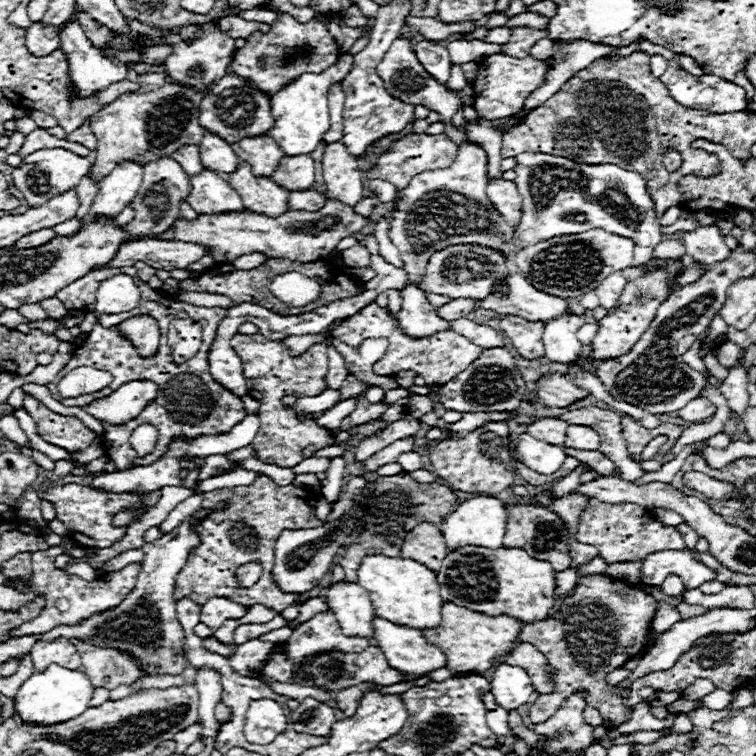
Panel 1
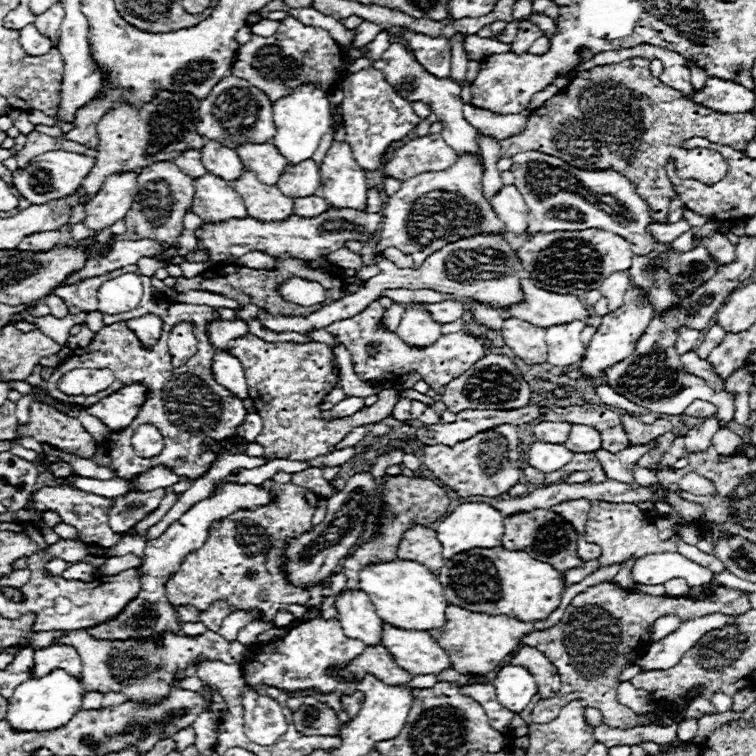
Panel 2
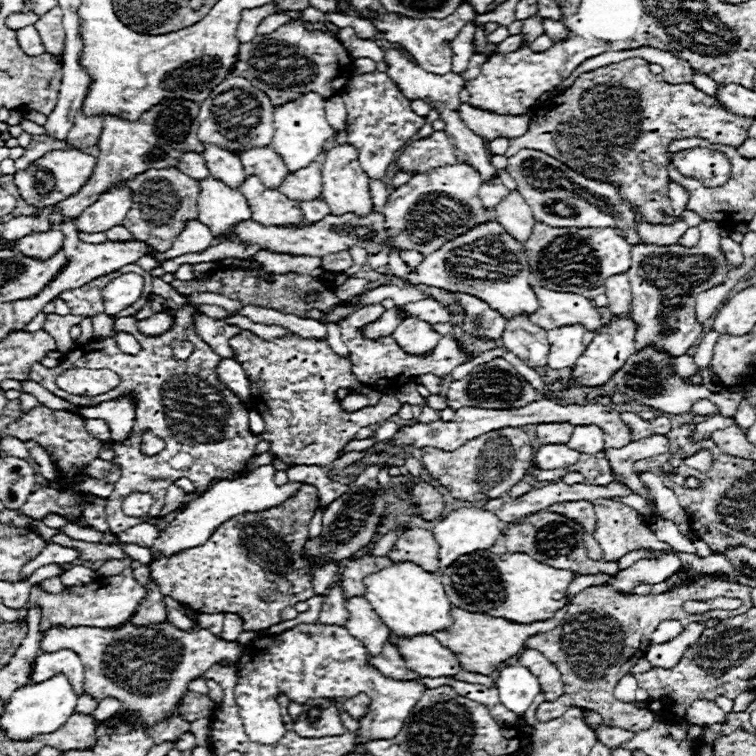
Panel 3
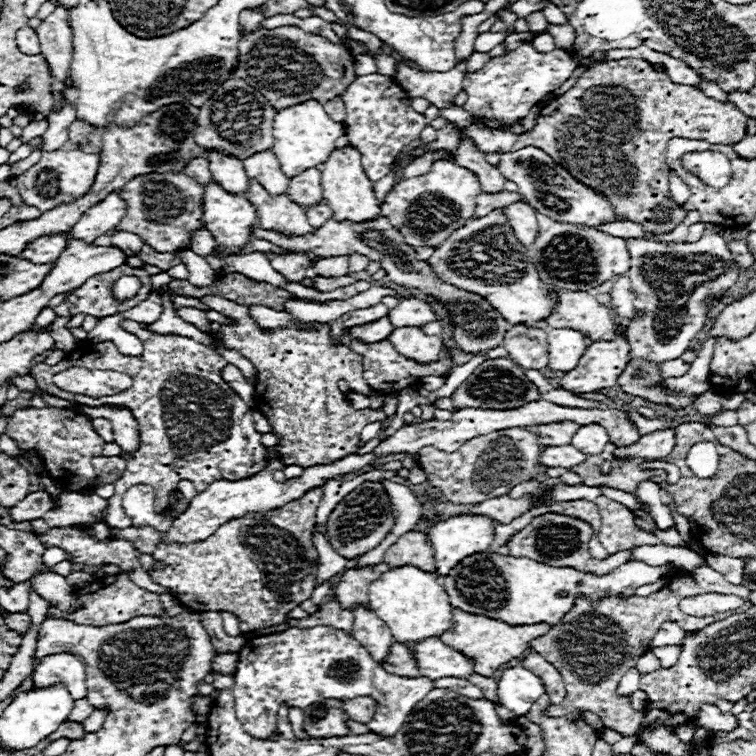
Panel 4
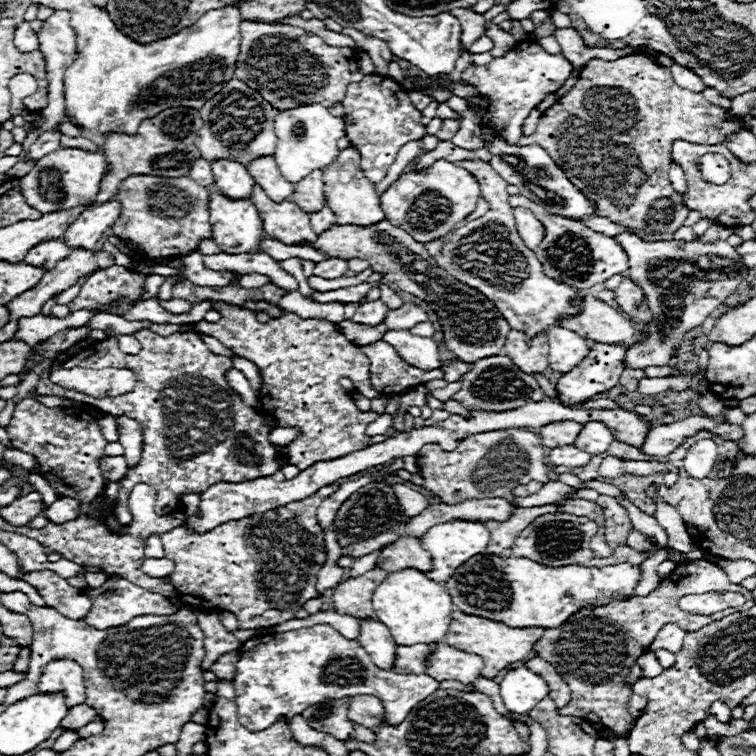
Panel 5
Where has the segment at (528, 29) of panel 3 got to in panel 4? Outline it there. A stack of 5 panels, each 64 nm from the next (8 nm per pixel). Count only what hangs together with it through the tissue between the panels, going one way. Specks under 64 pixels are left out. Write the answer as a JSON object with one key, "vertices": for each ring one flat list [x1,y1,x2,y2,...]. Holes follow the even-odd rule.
{"vertices":[[541,11,529,14,526,17,526,20,528,20,529,31,532,34,538,34,540,32,543,32,548,25,546,18,543,16]]}

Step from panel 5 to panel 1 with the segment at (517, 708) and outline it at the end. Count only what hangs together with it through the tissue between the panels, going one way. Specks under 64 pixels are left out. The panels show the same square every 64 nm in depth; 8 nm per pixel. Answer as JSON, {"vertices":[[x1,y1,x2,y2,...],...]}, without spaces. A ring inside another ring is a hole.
{"vertices":[[500,664,490,682,490,690,502,708,516,710,518,706,528,702,530,694,534,692,534,686,524,668]]}

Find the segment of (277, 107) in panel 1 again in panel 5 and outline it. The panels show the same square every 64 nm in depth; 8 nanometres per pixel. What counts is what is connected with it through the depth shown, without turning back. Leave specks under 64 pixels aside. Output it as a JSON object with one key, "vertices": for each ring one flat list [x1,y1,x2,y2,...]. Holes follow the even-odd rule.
{"vertices":[[308,104,308,106,298,106,292,110,282,110,276,116,274,130,278,136,274,160,278,162,282,176,292,184,306,178,306,174,310,174,310,170,324,170,326,166,330,166,334,162,334,158,340,154,338,140,346,134,344,120,334,118,320,104]]}

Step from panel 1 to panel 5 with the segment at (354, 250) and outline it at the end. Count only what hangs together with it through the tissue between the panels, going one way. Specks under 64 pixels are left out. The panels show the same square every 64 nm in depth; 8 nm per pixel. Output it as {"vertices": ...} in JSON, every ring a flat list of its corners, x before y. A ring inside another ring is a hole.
{"vertices":[[328,258,328,260,318,262,312,274,320,276,320,278,340,278,340,276,344,276,346,270,348,270,346,260,342,260,342,258]]}

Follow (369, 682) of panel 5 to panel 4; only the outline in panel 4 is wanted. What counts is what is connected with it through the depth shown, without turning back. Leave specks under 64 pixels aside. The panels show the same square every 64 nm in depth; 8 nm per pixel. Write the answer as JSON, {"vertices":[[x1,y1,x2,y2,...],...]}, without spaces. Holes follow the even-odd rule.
{"vertices":[[314,626,304,630,288,628,280,634,252,638,238,652,238,668,234,674,238,720,242,722,244,730,256,738,266,738,276,728,276,720,270,718,276,718,282,704,304,710,307,705,324,699,340,700,357,696,372,696,378,702,374,722,370,722,368,728,374,734,394,736,410,710,430,690,434,690,434,680,426,676,404,678,388,674,370,658,358,640,330,626]]}

